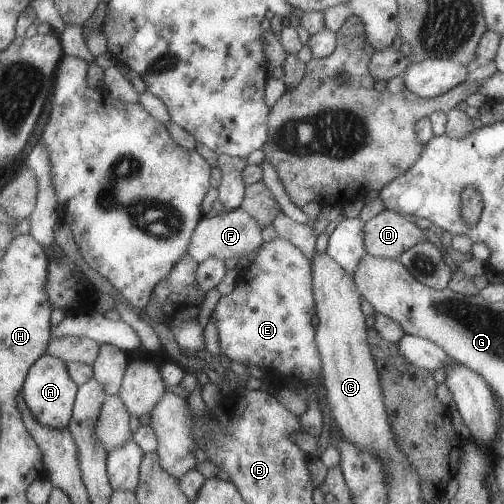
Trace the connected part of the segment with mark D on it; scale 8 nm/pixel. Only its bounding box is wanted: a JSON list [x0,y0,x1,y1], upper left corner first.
[363,208,426,260]

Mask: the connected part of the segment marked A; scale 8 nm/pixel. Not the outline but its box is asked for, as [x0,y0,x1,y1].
[20,354,77,430]

